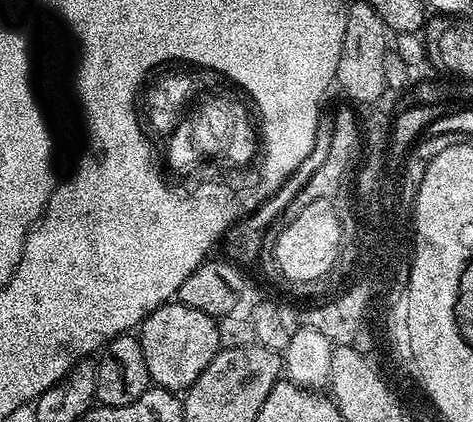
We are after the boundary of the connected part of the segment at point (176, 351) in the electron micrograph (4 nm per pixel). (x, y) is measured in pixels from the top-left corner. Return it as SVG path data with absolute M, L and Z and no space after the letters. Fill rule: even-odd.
M178 303L157 307L138 326L137 336L152 382L160 389L186 391L219 352L219 326L205 311L193 311Z

